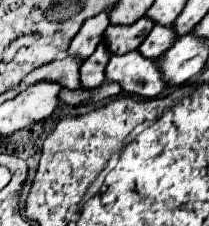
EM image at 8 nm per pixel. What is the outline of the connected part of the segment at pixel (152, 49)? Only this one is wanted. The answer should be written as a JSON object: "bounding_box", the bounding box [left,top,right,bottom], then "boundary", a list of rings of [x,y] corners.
{"bounding_box":[137,27,177,59],"boundary":[[[153,27],[153,31],[145,37],[137,51],[145,59],[157,59],[163,51],[167,51],[167,47],[171,47],[171,43],[175,43],[175,39],[177,37],[173,27]]]}

